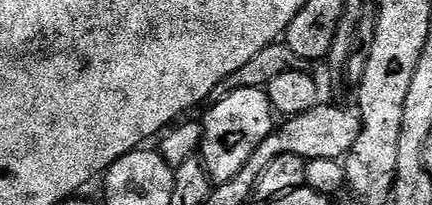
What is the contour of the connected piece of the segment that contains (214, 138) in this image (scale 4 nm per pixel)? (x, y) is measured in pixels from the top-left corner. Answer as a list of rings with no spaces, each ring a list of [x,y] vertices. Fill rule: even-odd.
[[[265,88],[261,89],[231,89],[229,91],[223,92],[223,97],[211,107],[206,113],[206,118],[201,118],[200,124],[202,126],[202,142],[200,146],[200,160],[202,166],[206,169],[206,175],[210,178],[211,182],[221,183],[227,181],[228,179],[235,177],[235,175],[242,169],[244,163],[248,161],[250,156],[254,154],[256,147],[268,136],[268,134],[273,133],[276,128],[276,114],[274,108],[270,105],[270,100],[266,94]]]

